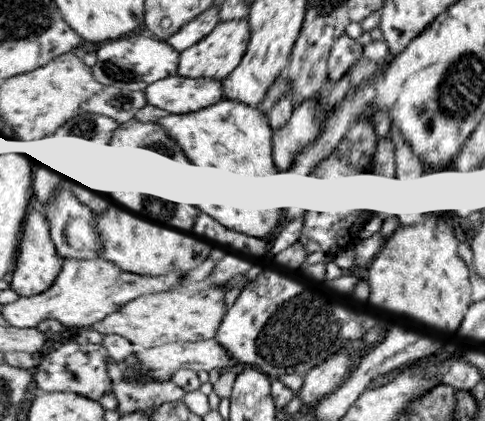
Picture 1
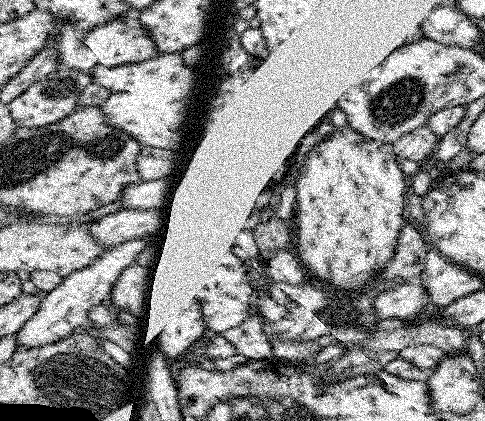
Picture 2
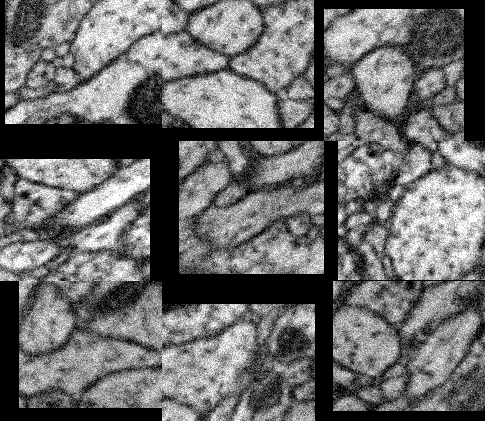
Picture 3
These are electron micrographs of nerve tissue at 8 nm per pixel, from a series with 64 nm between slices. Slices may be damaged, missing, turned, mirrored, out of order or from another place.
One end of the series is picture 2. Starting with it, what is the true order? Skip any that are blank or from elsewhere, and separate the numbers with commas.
2, 3, 1

